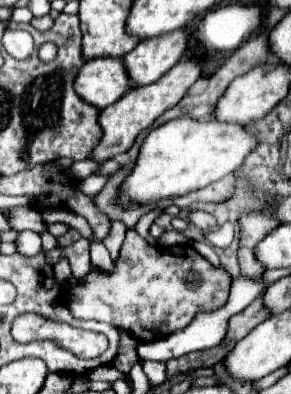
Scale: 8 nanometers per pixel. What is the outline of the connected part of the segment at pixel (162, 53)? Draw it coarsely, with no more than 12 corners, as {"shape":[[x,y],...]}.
{"shape":[[185,29],[139,41],[123,57],[133,87],[183,57]]}

